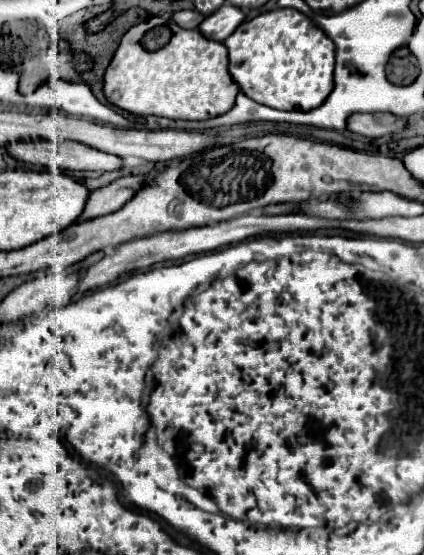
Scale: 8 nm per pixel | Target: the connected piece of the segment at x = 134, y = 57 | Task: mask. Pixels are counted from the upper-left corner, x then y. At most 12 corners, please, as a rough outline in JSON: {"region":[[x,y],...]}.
{"region":[[130,27],[104,75],[134,115],[202,121],[240,87],[224,43]]}

